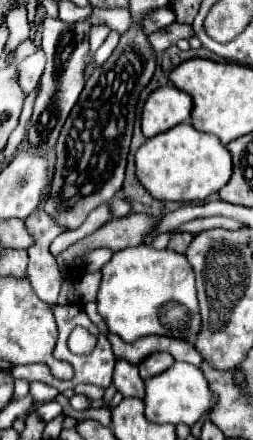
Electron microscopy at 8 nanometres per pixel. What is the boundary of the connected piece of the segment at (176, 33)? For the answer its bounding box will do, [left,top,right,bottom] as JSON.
[146,23,194,53]

